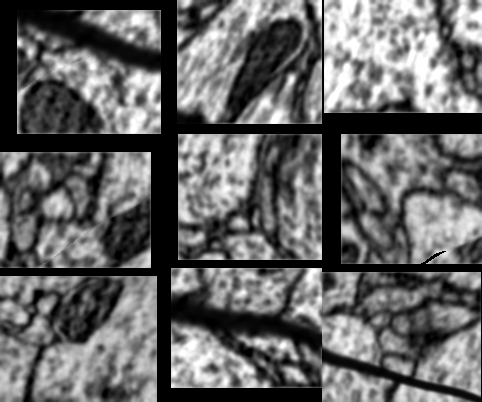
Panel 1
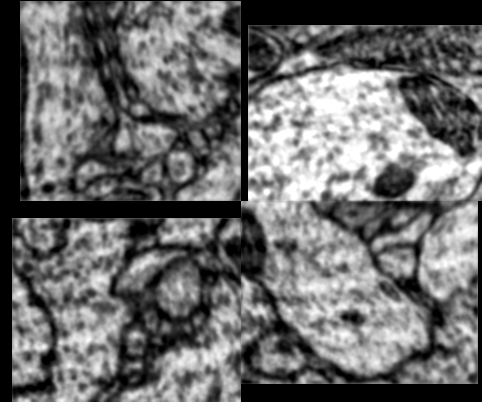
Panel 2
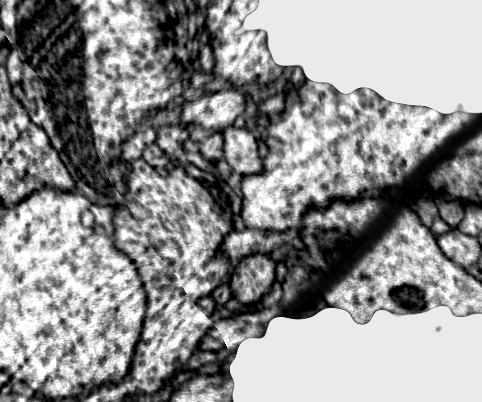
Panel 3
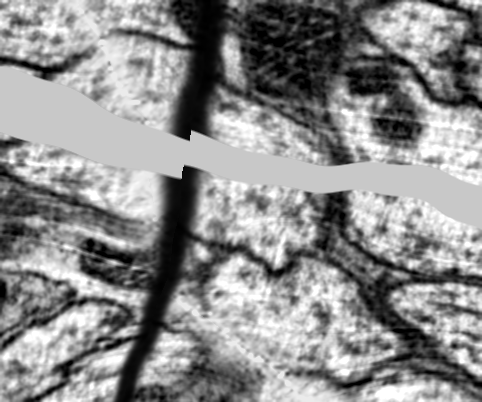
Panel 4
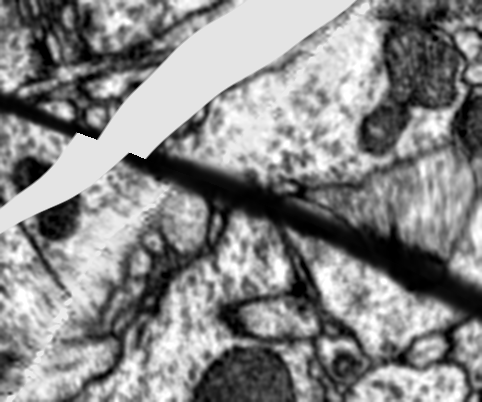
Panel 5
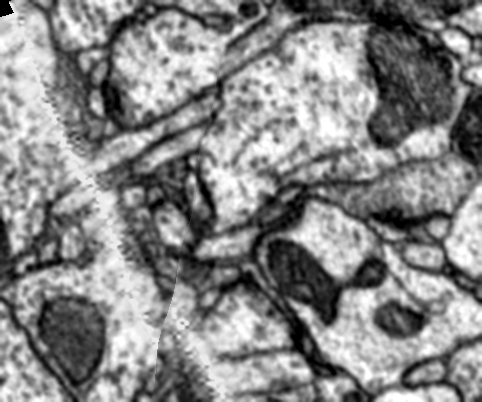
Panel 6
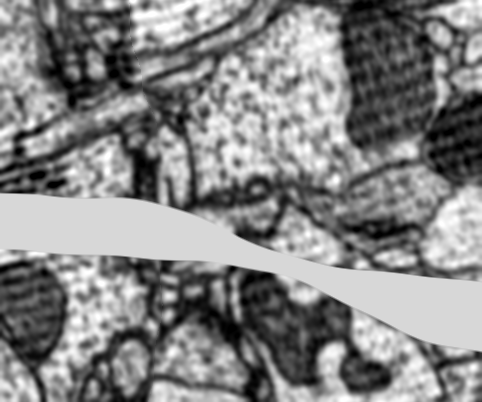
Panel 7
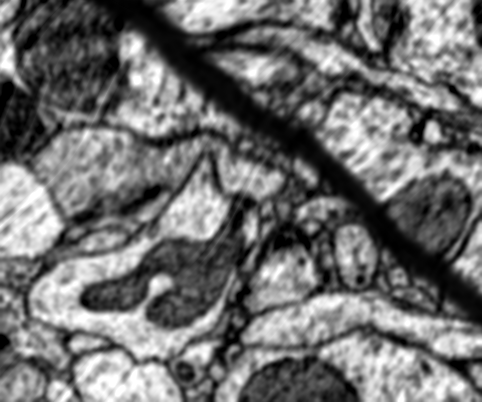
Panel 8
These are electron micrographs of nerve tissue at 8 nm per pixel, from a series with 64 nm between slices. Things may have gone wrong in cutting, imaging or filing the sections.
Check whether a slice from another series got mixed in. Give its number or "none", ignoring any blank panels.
4

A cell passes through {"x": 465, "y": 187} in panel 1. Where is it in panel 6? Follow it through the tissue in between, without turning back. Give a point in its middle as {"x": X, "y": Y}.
{"x": 432, "y": 371}

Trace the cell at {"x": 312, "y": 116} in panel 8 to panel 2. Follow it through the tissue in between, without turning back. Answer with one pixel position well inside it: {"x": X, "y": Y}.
{"x": 154, "y": 173}

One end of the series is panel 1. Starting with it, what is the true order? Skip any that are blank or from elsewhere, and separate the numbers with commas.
1, 2, 3, 5, 6, 7, 8

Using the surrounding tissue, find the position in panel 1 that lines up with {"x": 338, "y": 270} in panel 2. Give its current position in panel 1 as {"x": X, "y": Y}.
{"x": 445, "y": 378}

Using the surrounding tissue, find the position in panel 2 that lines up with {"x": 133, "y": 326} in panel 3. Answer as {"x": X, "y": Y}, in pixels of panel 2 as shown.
{"x": 47, "y": 341}

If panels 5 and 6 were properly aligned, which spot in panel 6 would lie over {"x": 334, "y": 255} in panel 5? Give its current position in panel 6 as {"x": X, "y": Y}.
{"x": 323, "y": 307}

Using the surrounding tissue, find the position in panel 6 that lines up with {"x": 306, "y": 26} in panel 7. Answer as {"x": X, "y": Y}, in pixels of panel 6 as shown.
{"x": 327, "y": 46}

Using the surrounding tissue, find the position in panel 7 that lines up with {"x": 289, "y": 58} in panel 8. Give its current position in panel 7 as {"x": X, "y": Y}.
{"x": 175, "y": 71}

